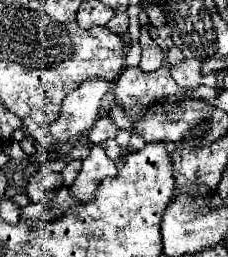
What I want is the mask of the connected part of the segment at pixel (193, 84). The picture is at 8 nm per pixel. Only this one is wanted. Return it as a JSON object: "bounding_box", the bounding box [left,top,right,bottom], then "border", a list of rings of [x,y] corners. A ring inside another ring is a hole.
{"bounding_box":[170,58,202,90],"border":[[[184,58],[180,64],[170,68],[170,74],[174,78],[174,82],[182,88],[182,90],[192,90],[198,88],[198,84],[202,84],[202,60],[198,58]]]}

